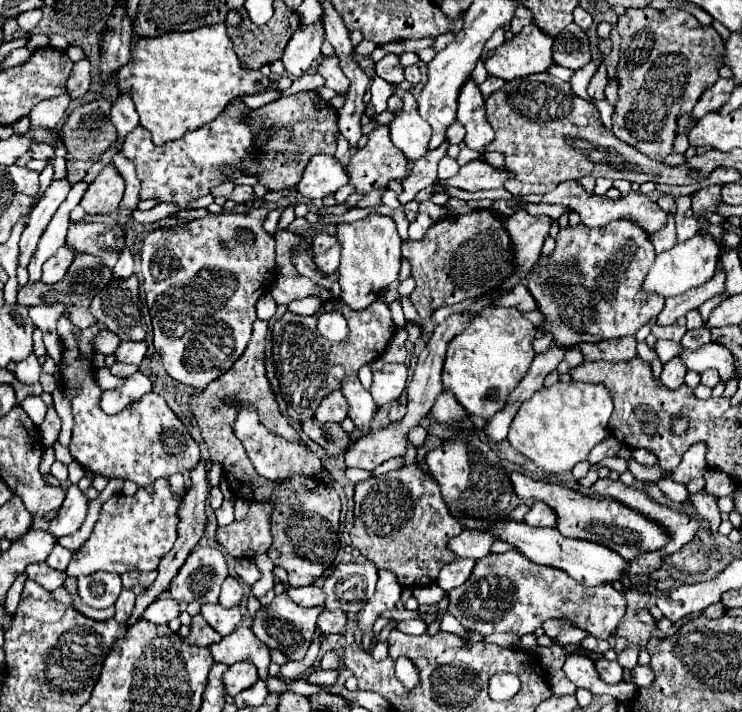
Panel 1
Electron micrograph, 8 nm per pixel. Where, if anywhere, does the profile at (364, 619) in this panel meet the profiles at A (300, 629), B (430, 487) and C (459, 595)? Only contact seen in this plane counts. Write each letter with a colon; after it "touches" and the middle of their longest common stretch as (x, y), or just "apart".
A: apart
B: touches (394, 575)
C: apart

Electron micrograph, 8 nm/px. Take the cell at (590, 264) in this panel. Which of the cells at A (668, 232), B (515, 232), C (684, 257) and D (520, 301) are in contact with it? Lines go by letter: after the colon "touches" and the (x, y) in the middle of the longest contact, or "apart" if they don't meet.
A: touches (653, 244)
B: touches (531, 269)
C: touches (645, 278)
D: touches (531, 295)

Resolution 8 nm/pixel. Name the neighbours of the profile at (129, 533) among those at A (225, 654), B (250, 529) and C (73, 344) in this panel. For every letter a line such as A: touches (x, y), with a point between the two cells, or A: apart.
A: apart
B: apart
C: touches (153, 481)

